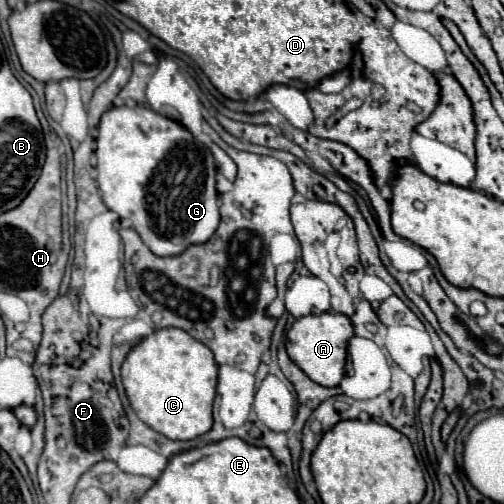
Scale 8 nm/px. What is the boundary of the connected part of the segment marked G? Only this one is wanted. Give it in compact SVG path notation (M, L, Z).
M112 106L106 110L98 124L96 138L96 182L102 194L104 204L114 210L120 218L132 220L132 228L140 234L144 244L156 256L180 254L190 244L206 242L218 222L218 192L216 192L216 166L208 154L194 154L196 140L194 136L178 122L160 116L148 106Z

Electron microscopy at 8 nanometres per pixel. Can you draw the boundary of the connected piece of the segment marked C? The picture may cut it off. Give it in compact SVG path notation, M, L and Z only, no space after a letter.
M160 328L142 338L122 362L128 400L142 422L170 440L192 440L212 428L218 364L206 344L180 328Z

